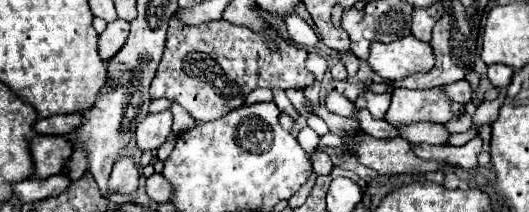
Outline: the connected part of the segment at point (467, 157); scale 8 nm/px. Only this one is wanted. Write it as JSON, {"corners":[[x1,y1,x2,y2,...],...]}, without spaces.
{"corners":[[475,136,469,140,465,146,431,146,431,144,415,144,411,146,413,154,423,158,423,160,447,160,451,164,459,164,461,168,475,168,477,166,477,156,481,152,481,138]]}

